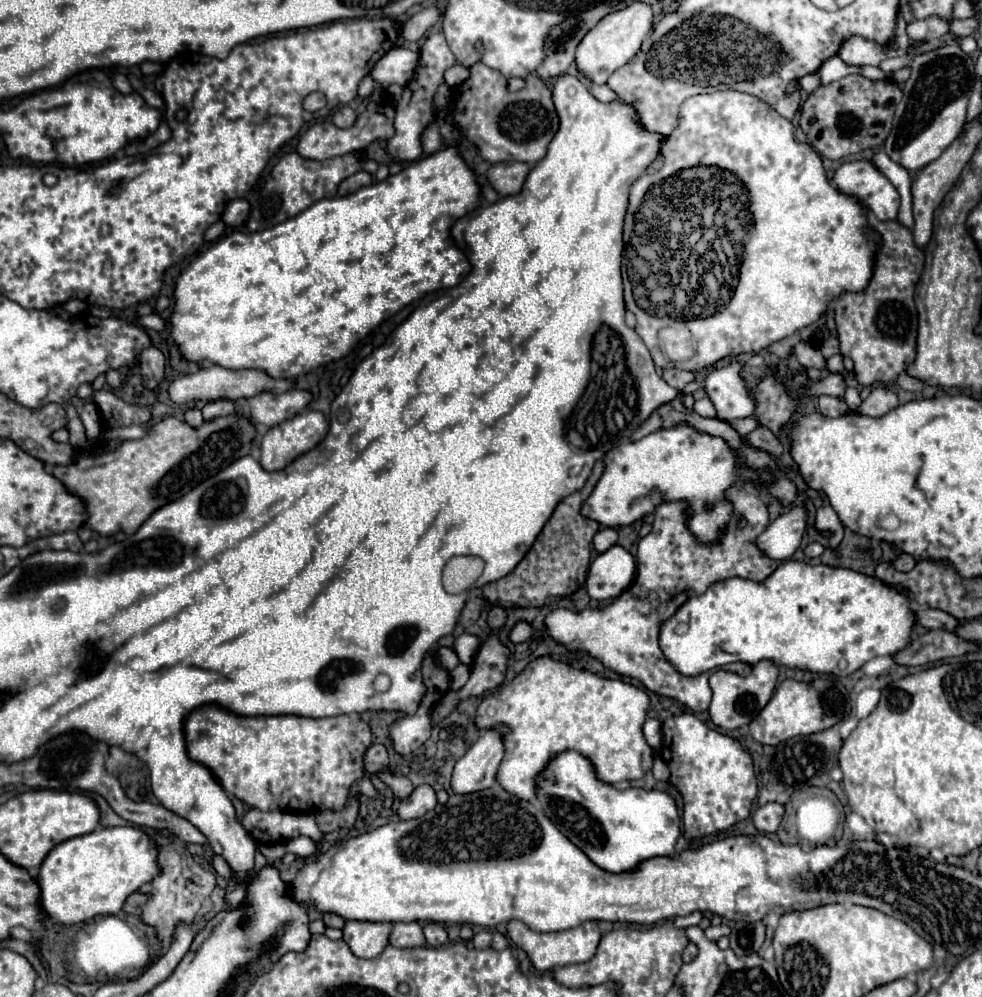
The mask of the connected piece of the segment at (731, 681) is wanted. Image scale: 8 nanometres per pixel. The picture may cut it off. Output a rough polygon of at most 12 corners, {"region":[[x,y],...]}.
{"region":[[778,664],[710,674],[710,720],[750,724],[772,698]]}

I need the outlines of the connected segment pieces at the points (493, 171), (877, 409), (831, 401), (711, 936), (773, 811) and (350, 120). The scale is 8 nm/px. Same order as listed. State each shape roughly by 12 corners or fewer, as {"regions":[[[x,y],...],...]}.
{"regions":[[[500,162],[488,180],[500,196],[522,192],[532,168],[524,162]],[[876,386],[858,412],[878,418],[898,406],[898,396]],[[832,396],[818,398],[824,416],[844,416],[850,412],[844,400]],[[725,924],[711,925],[704,931],[709,940],[717,941],[728,936],[730,928]],[[760,806],[752,820],[760,832],[776,832],[784,806]],[[350,106],[334,112],[332,120],[338,128],[350,128],[356,112]]]}

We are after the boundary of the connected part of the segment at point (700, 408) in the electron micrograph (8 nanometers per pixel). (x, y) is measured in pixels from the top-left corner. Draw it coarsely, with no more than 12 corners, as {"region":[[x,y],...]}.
{"region":[[708,396],[696,400],[694,410],[700,416],[716,416]]}

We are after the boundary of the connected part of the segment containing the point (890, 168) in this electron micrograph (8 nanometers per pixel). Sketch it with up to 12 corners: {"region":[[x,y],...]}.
{"region":[[884,150],[872,162],[900,194],[898,222],[914,226],[912,176]]}

